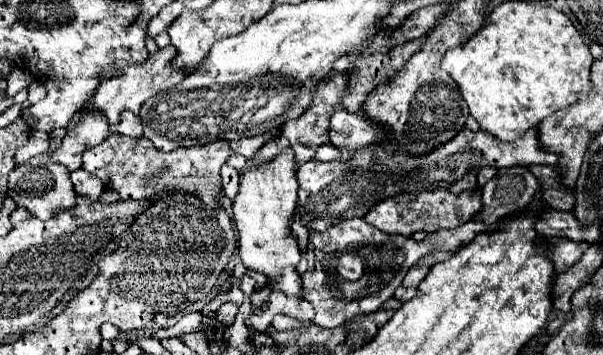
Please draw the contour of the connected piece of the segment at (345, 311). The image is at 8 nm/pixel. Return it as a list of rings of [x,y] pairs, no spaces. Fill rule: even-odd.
[[[349,219],[349,221],[343,221],[335,227],[331,227],[329,231],[311,233],[311,243],[315,245],[315,269],[313,269],[313,273],[307,271],[303,275],[303,287],[305,287],[305,299],[315,307],[313,323],[319,327],[337,327],[355,317],[375,313],[389,297],[393,297],[393,291],[401,285],[407,269],[411,265],[415,265],[423,255],[433,253],[433,251],[455,251],[463,243],[469,243],[477,233],[487,231],[487,229],[495,229],[495,225],[487,227],[483,223],[469,221],[463,227],[439,229],[435,233],[427,233],[427,237],[423,241],[415,241],[413,237],[383,233],[383,231],[367,225],[363,219]]]

